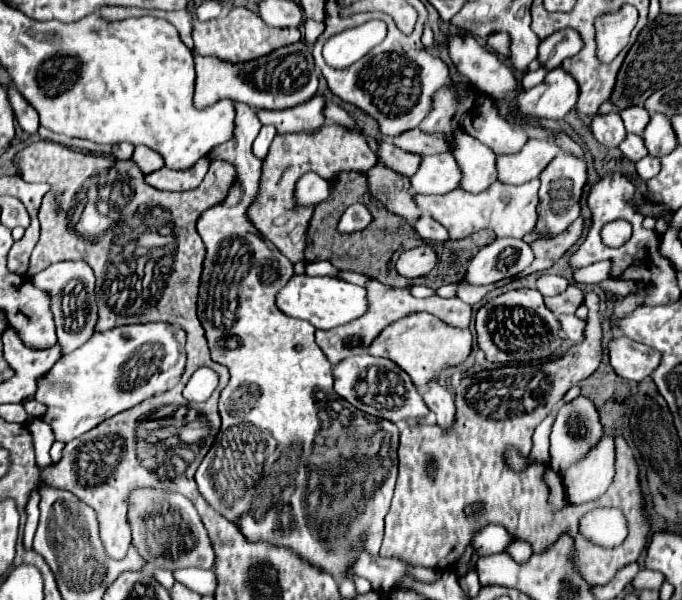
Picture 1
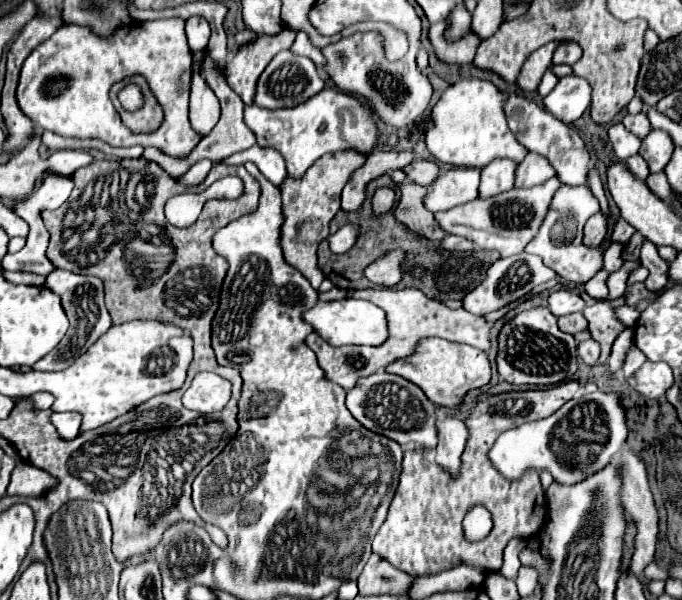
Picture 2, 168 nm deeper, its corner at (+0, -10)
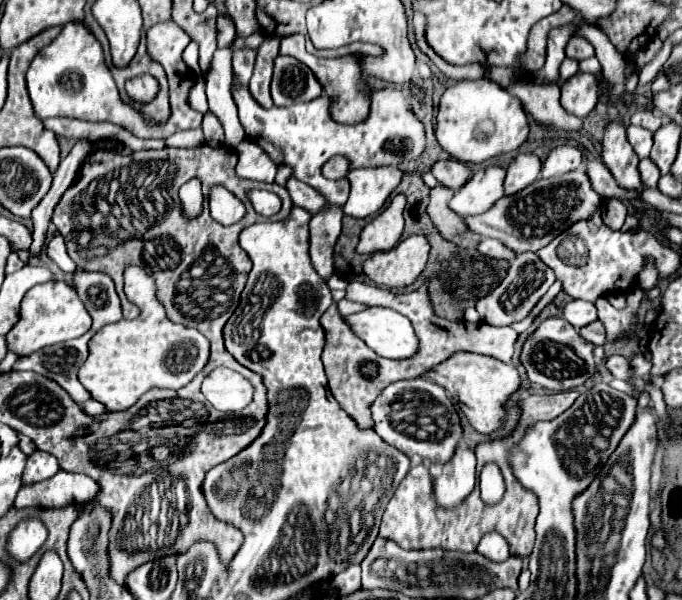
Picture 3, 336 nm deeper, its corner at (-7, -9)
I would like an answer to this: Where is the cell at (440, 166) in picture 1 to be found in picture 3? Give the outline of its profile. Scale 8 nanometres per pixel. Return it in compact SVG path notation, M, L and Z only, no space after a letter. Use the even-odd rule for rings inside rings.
M487 167L475 171L467 179L467 183L459 191L455 191L453 199L449 201L449 207L453 207L453 211L461 217L487 211L497 199L505 195L501 187L503 177L505 177L505 169L501 167Z

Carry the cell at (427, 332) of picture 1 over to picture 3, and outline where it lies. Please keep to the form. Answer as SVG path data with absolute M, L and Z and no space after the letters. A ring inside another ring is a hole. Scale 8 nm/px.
M457 351L437 367L429 369L425 377L437 385L441 385L451 399L455 399L465 413L467 421L479 431L479 433L493 433L503 419L503 403L507 397L519 389L519 375L517 369L509 363L497 361L489 355L481 353L469 353L469 351Z

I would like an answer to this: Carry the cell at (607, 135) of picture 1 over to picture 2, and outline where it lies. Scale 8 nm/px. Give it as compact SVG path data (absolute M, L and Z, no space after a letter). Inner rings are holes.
M612 124L608 128L608 134L610 134L610 142L614 146L618 160L626 160L626 158L638 154L640 138L634 136L630 130L626 130L624 124Z

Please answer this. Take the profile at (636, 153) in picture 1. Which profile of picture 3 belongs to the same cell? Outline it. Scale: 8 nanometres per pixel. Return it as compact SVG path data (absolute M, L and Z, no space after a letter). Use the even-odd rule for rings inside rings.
M647 157L647 159L641 159L639 161L639 173L641 173L641 181L647 185L647 187L655 187L657 181L659 181L659 169L657 165Z

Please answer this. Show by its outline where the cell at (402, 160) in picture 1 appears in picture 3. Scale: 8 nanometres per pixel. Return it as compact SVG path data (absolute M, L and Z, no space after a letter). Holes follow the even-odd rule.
M447 159L447 161L437 161L433 167L431 167L431 173L433 177L449 187L449 189L457 189L461 187L461 183L465 183L465 179L469 177L469 169L461 163L461 161L455 161L455 159Z

